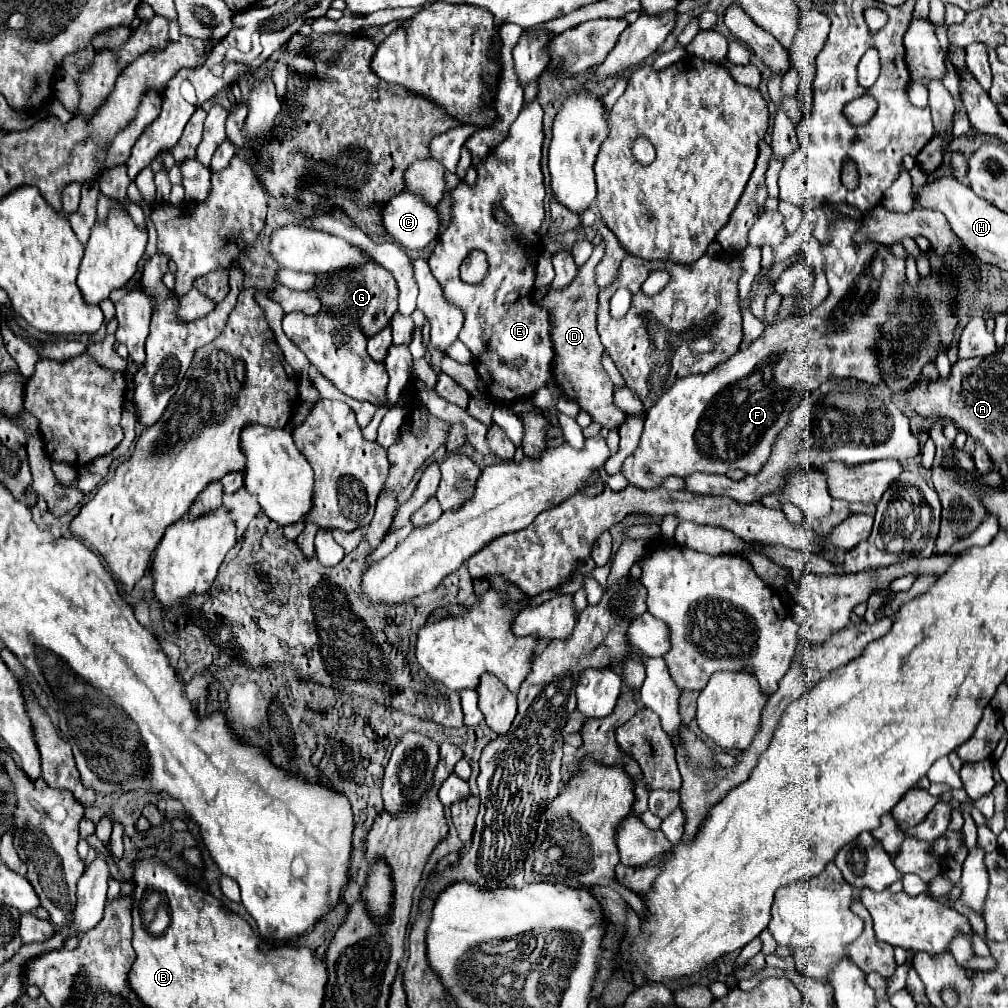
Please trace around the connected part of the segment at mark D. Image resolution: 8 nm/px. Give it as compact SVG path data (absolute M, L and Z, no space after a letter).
M598 244L594 248L594 254L590 260L578 270L576 278L564 288L554 290L548 288L544 298L536 300L538 306L544 306L548 314L554 318L552 328L552 344L554 344L554 362L552 362L552 376L562 392L564 398L570 398L578 402L582 410L586 410L594 422L598 422L602 428L618 428L626 414L618 410L612 402L612 390L614 384L610 382L610 376L602 368L602 352L604 346L600 342L598 330L596 330L596 310L598 310L598 284L596 284L596 266L604 258L606 244Z

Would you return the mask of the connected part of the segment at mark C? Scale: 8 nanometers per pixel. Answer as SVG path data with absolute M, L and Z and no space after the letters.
M402 192L384 204L380 220L386 234L406 250L420 250L428 246L438 234L438 212L424 204L416 194Z

